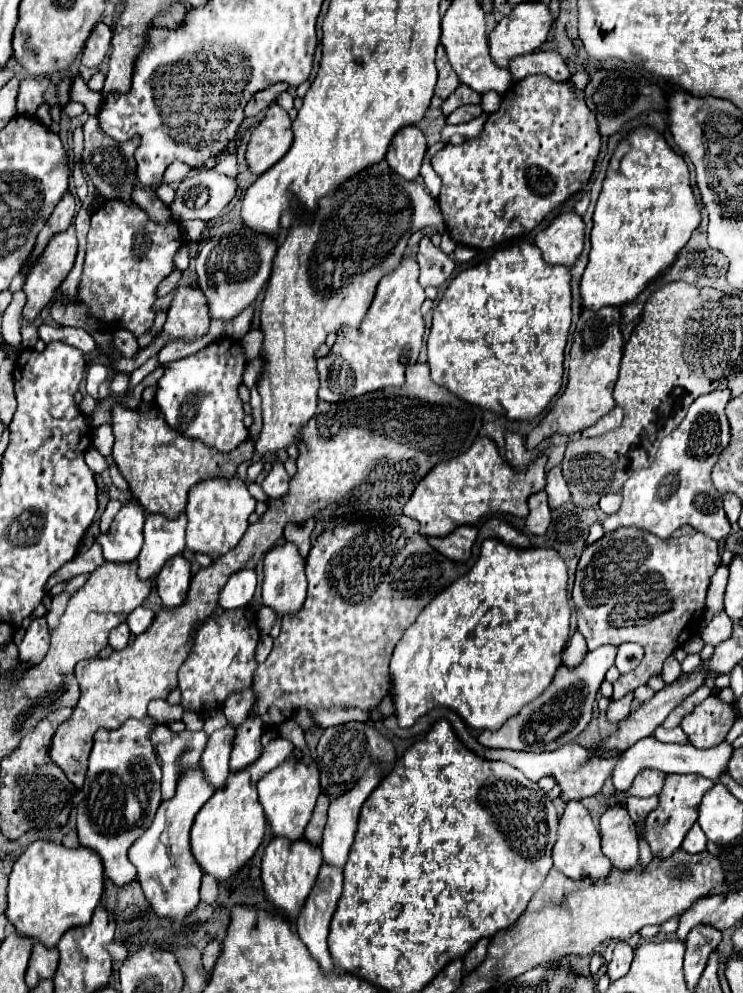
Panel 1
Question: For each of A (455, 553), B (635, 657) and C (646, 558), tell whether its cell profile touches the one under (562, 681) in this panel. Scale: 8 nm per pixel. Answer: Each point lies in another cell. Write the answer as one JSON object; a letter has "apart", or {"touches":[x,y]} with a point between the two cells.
{"A":"apart","B":{"touches":[615,655]},"C":{"touches":[603,645]}}

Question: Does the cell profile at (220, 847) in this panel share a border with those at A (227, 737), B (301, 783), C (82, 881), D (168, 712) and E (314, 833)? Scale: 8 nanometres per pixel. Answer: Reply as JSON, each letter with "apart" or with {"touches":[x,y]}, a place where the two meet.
{"A":{"touches":[224,782]},"B":{"touches":[257,791]},"C":"apart","D":"apart","E":"apart"}

